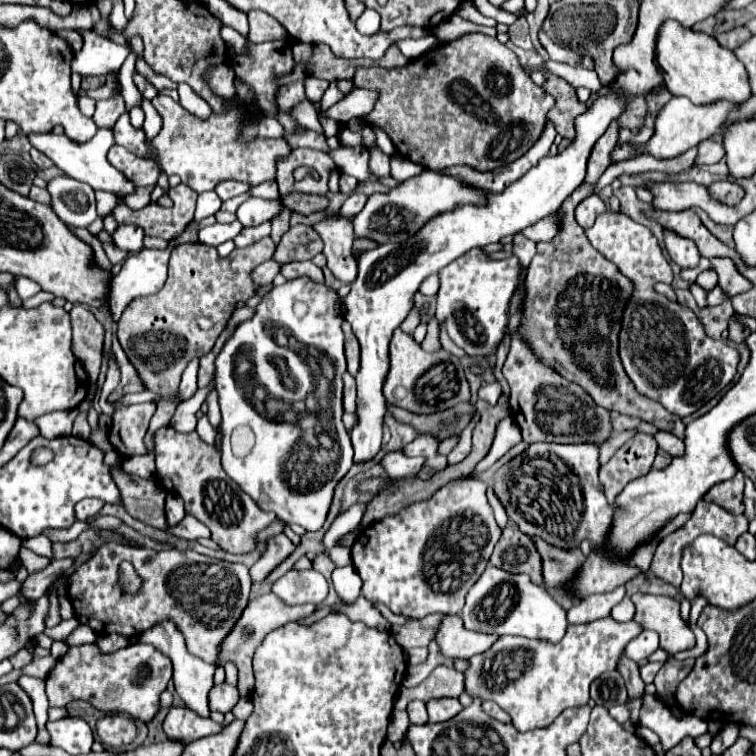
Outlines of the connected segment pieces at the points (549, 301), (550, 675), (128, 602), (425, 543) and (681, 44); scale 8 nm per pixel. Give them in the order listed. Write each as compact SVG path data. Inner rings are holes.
M613 120L607 132L597 140L587 164L585 184L579 186L559 210L561 232L551 242L537 244L537 254L531 260L525 278L519 336L545 366L553 368L565 380L577 382L605 410L635 416L651 422L659 430L683 438L685 424L681 418L669 414L657 402L641 396L623 370L619 360L619 332L623 310L631 300L631 280L589 244L583 228L573 216L577 204L591 194L593 184L607 170L607 154L613 150L619 130L619 122Z
M601 618L587 624L571 624L561 642L553 644L547 640L533 640L523 636L499 636L499 640L491 646L491 650L469 658L469 666L463 672L465 676L465 692L471 698L493 700L497 702L513 720L513 726L519 732L535 730L549 726L565 708L583 706L589 700L589 684L599 678L607 670L615 670L619 666L623 648L631 638L635 638L641 628L635 622L615 622L613 618Z
M115 542L103 544L87 562L77 566L69 578L69 600L75 608L75 618L91 626L97 634L117 632L133 640L145 630L171 620L185 636L187 650L209 664L215 664L223 634L231 630L235 618L239 618L247 606L249 590L251 576L243 564L215 560L195 550L181 552L173 548L155 552ZM123 560L129 560L143 578L143 590L139 594L123 594L123 590L119 590L117 566Z
M461 478L439 488L431 500L417 502L397 516L387 516L359 532L351 556L357 568L363 588L361 594L369 602L385 604L391 612L411 620L425 618L429 614L459 614L465 604L465 594L483 574L493 546L501 538L501 528L493 518L493 510L485 496L487 482Z
M669 20L661 26L657 38L657 64L661 68L667 90L673 96L685 96L697 106L713 104L719 100L727 102L747 102L751 98L749 74L745 66L735 58L735 54L723 46L713 36L685 30L677 22Z

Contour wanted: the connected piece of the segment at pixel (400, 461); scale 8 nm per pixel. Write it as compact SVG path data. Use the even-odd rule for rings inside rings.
M387 452L381 462L383 470L391 476L391 478L405 478L405 476L415 476L421 466L423 466L423 458L409 458L401 452Z

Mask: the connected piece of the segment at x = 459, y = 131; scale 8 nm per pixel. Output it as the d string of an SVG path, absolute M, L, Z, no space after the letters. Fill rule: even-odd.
M463 34L457 40L439 44L437 56L435 50L429 50L399 68L387 70L379 66L359 66L353 82L357 88L379 92L373 110L363 116L361 122L387 132L403 158L431 170L461 164L475 168L477 172L489 172L501 168L503 164L511 164L513 160L521 158L539 138L547 112L555 104L555 100L545 94L541 86L533 84L533 80L523 74L523 68L509 46L485 34Z

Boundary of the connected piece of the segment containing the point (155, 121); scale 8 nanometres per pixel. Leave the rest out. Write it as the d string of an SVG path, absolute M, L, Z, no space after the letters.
M147 98L141 100L141 108L143 108L143 112L145 112L143 130L145 130L147 138L153 138L153 136L161 130L161 116L157 114L157 110L153 108L153 104L151 104Z

